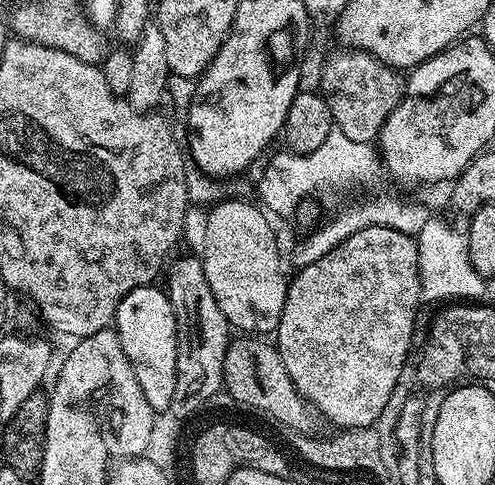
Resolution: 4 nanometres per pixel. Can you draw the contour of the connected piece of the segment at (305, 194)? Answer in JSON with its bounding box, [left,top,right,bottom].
[255,128,379,218]

